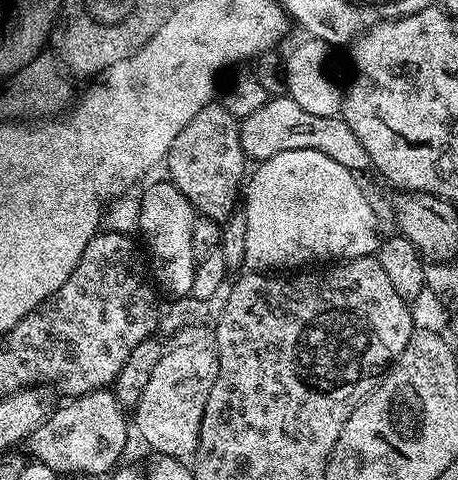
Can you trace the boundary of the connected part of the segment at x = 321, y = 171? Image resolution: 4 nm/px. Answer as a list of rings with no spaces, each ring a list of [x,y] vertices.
[[[283,150],[283,154],[260,161],[254,168],[257,169],[253,177],[251,172],[243,188],[243,211],[247,218],[246,269],[264,273],[270,270],[297,270],[312,265],[309,264],[312,260],[341,262],[376,253],[379,235],[373,204],[357,185],[358,177],[339,166],[335,158],[319,154],[319,150]]]

